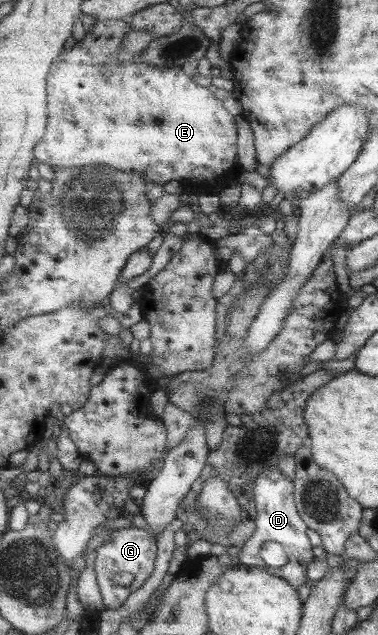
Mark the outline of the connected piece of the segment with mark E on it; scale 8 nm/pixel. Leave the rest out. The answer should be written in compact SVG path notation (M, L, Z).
M95 21L91 33L65 51L53 64L48 78L48 130L36 145L35 159L49 167L87 167L109 165L145 175L149 183L205 179L219 188L235 180L237 158L237 125L233 115L225 109L211 89L193 81L182 67L157 69L143 63L143 51L129 61L119 61L123 40L129 36L130 21Z

